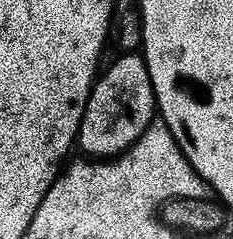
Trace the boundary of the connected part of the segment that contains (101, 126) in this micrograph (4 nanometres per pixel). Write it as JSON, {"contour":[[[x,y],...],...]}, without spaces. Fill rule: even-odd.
{"contour":[[[118,54],[112,66],[104,70],[95,79],[94,86],[90,90],[90,97],[84,106],[82,121],[78,127],[77,147],[83,148],[85,155],[90,158],[113,158],[126,152],[144,134],[144,130],[155,119],[156,105],[154,103],[154,91],[152,90],[152,78],[148,74],[148,66],[141,55]]]}

